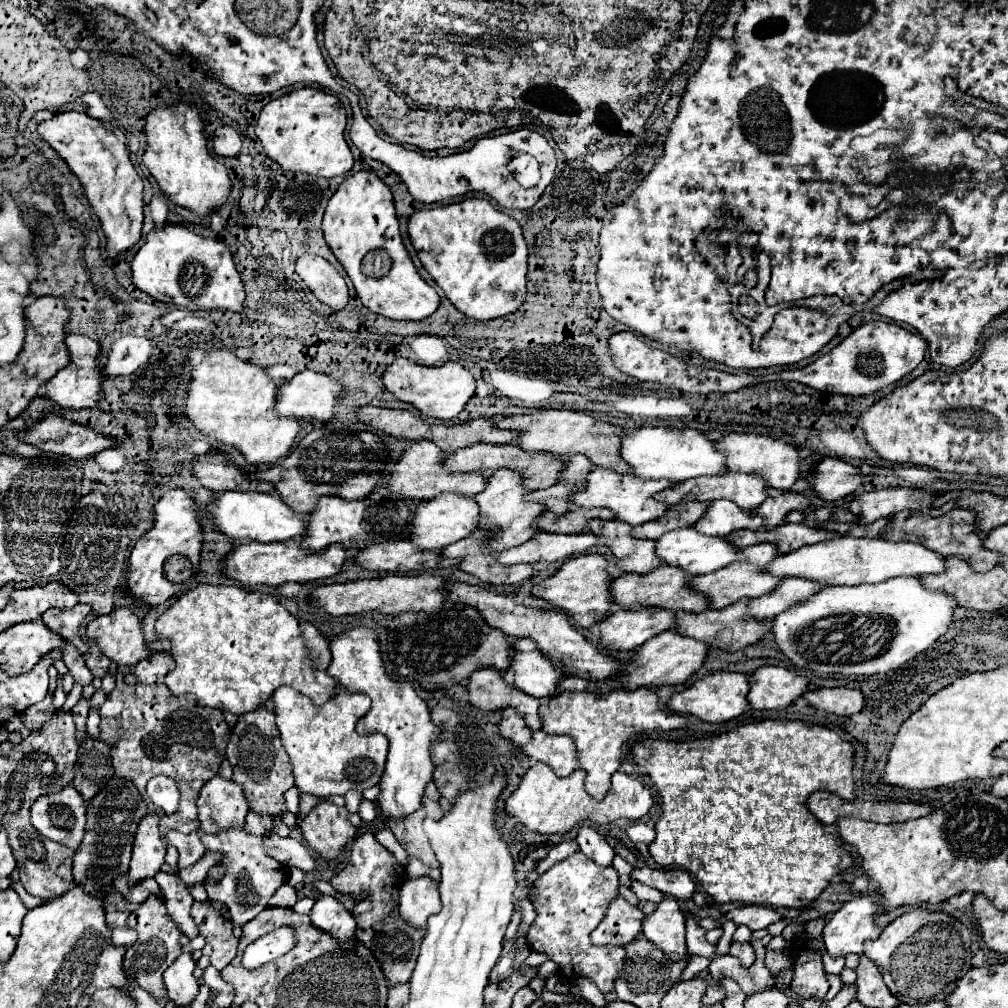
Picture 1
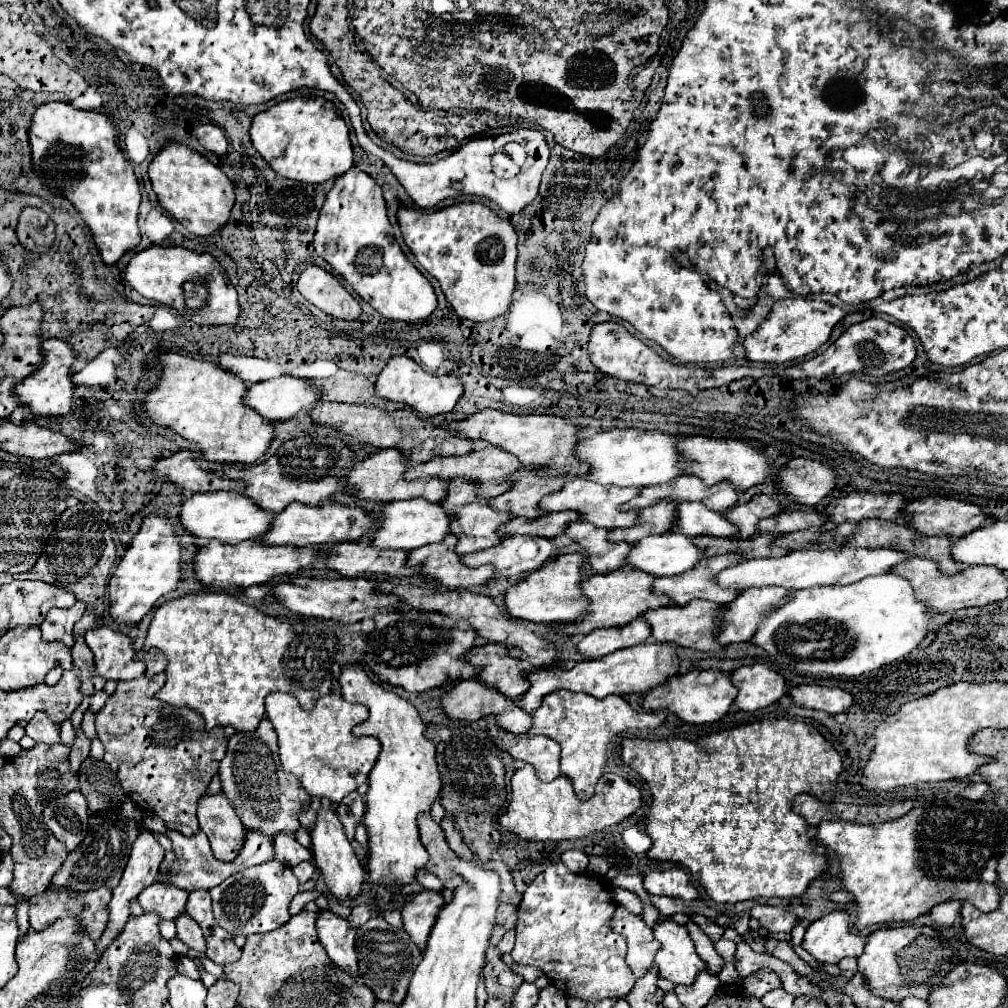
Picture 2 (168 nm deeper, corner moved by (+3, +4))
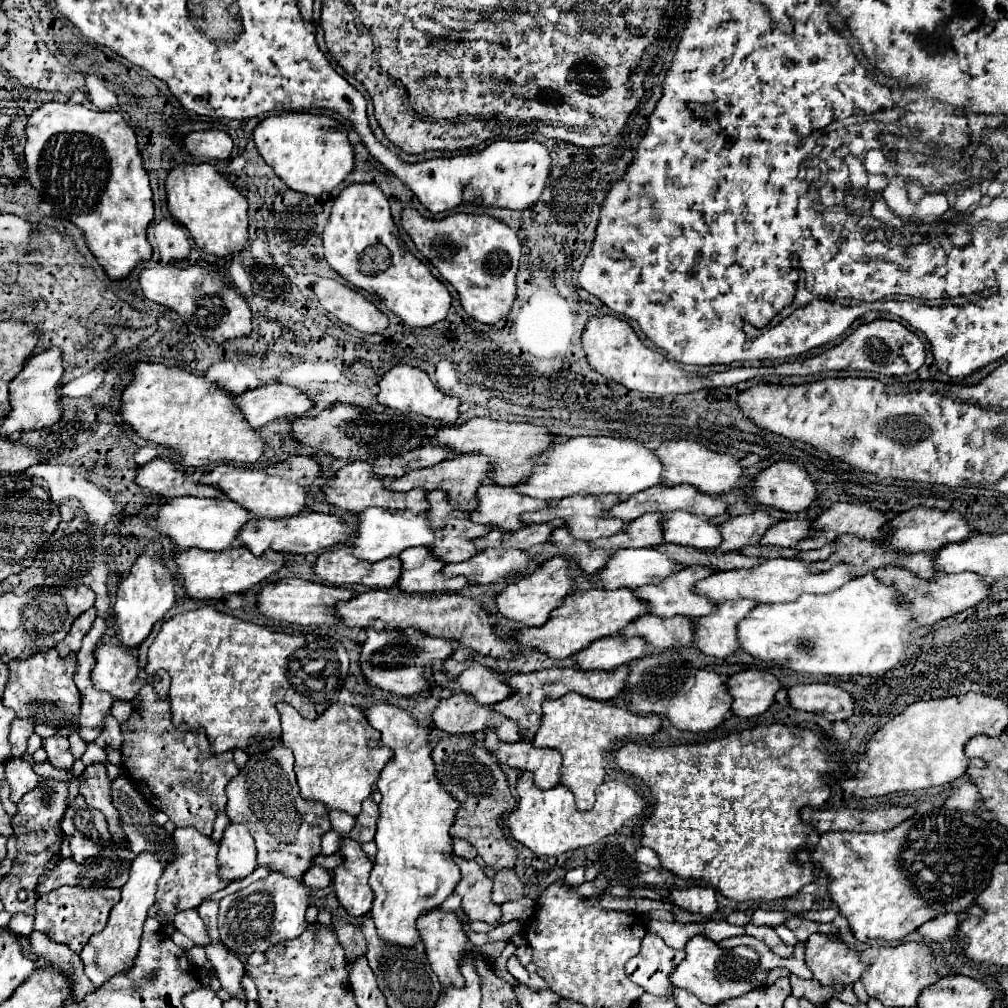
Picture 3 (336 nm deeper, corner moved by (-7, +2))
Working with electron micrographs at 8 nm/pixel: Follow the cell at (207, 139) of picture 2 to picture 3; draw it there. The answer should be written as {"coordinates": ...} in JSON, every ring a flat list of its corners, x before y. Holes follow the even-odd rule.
{"coordinates":[[222,130,190,132,186,136,186,150,200,160,226,160,232,154,232,138]]}

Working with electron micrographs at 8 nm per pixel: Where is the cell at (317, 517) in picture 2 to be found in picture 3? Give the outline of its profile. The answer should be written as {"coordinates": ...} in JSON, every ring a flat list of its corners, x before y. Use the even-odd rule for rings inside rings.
{"coordinates":[[304,510,296,516,286,516,278,520,264,520,264,518,252,518,242,528,238,540,252,550,252,554,260,556,264,550,276,550,276,552,290,552,290,554,310,554,310,552,324,552,336,544,346,544,352,538,352,524,342,520,334,514,320,514]]}

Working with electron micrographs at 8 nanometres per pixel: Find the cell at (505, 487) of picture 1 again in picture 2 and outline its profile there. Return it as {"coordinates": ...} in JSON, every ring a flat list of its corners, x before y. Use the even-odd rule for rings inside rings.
{"coordinates":[[456,478,456,480,450,480,448,484,448,494,446,498,440,502,442,508,446,510,448,516,452,516,452,521,449,527,449,533,452,533,458,537,458,544,456,545,456,554,458,556,464,556,464,554,470,554,470,552,478,552,478,550,486,550,494,544,498,544,502,538,498,536,498,526,506,520,510,520,510,514,506,512,496,512,488,506,488,500,480,500,476,496,478,492,478,486,476,484,470,484,462,478]]}

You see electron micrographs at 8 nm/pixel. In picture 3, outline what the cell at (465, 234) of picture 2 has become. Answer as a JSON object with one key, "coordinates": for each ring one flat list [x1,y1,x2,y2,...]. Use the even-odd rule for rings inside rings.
{"coordinates":[[404,208,402,226,416,248,456,288,468,316,482,324,496,324,508,316,516,300,516,272,520,262,520,240,510,226,488,214,464,212,432,220,414,208]]}

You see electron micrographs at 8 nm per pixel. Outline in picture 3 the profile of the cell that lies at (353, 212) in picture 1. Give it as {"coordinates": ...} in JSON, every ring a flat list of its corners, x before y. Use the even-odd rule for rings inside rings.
{"coordinates":[[350,184,338,194,324,228,324,256,332,270,356,288,378,294,386,308,408,326,432,326,448,314,452,302,450,292,432,276,428,266,400,242,388,196,374,184]]}

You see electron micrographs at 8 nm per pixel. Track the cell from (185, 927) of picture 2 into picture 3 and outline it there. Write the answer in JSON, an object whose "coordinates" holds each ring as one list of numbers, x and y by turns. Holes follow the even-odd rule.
{"coordinates":[[212,942,204,946,204,952,208,962,216,968,220,984,230,992,230,996,244,998,244,990,240,988,240,978,244,976,244,964,236,956,232,956,232,952,228,952,222,944]]}

